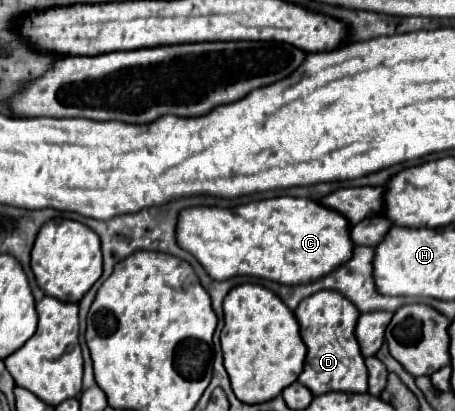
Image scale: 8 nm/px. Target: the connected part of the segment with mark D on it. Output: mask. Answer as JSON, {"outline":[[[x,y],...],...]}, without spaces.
{"outline":[[[318,291],[300,301],[294,315],[300,325],[302,341],[308,347],[304,371],[300,373],[298,381],[306,385],[312,391],[312,395],[322,395],[330,391],[366,393],[368,373],[354,335],[354,327],[360,317],[356,305],[344,299],[344,295],[340,295],[338,291]]]}

